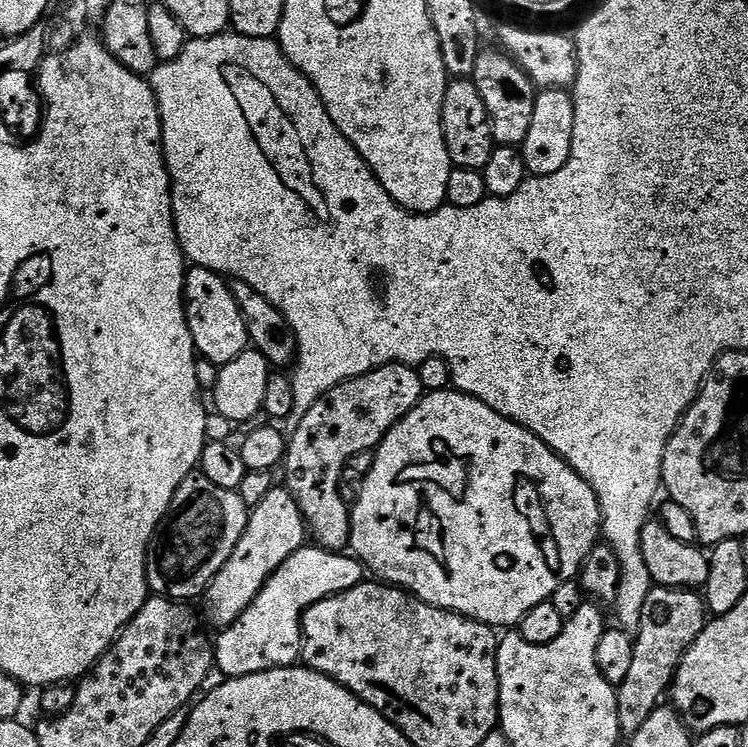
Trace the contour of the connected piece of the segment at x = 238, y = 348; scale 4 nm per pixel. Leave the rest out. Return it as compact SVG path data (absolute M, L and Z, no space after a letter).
M195 266L187 269L184 278L184 313L196 351L203 359L223 366L234 362L234 358L238 358L238 354L242 354L249 347L242 310L234 298L229 281L219 272Z

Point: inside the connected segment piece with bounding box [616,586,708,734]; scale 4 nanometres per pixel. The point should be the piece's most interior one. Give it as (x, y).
(672, 618)

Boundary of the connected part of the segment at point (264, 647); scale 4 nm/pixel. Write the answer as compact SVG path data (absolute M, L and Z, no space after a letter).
M305 546L300 548L262 586L262 590L250 602L250 606L240 615L237 620L219 633L220 637L214 640L214 664L220 668L221 677L231 678L233 676L249 676L265 672L271 668L290 668L301 659L300 622L304 618L304 611L311 604L322 602L328 596L337 596L354 586L365 583L366 569L355 556L330 552L327 548L319 546Z

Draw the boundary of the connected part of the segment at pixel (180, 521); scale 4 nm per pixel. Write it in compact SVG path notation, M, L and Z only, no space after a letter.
M199 474L187 476L178 486L166 514L160 519L160 525L152 536L152 544L148 548L148 587L155 595L166 596L170 600L192 602L192 599L203 597L208 591L208 583L215 578L218 570L226 566L230 554L234 554L234 546L242 538L248 525L250 509L242 502L239 491L222 490L222 486L214 486L210 478Z

